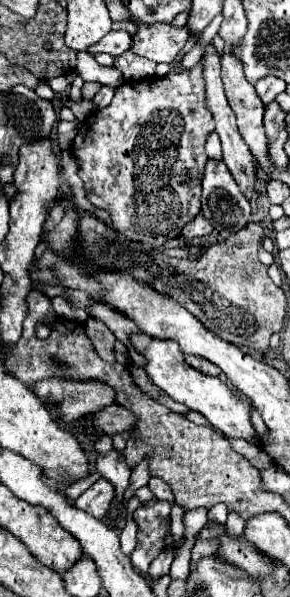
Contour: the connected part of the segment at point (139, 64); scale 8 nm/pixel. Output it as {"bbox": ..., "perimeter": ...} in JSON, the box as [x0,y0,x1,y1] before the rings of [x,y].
{"bbox":[115,50,155,82],"perimeter":[[[125,50],[121,56],[115,58],[115,66],[123,72],[125,82],[141,82],[155,74],[155,66],[151,60],[137,56],[133,50]]]}

